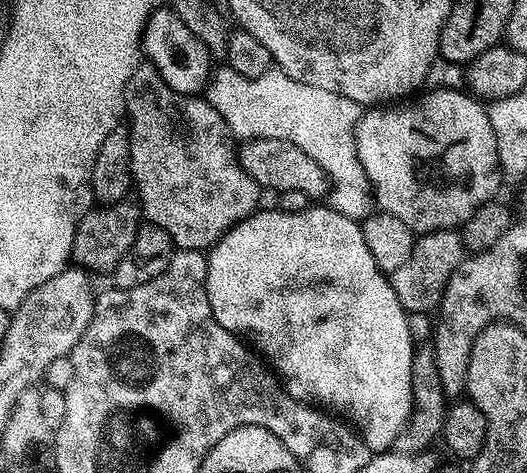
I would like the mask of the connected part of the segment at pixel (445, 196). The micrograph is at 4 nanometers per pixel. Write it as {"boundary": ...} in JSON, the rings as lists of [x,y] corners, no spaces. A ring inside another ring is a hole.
{"boundary":[[[438,88],[427,96],[414,98],[419,100],[411,99],[397,106],[371,107],[363,111],[354,128],[356,154],[377,207],[400,218],[415,234],[465,224],[481,204],[492,199],[500,183],[497,142],[487,109],[469,91],[461,91]]]}

